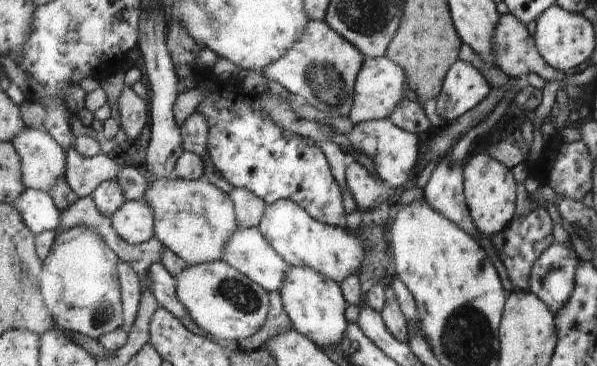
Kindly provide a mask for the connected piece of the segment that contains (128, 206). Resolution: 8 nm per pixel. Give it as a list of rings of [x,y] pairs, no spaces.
[[[144,199],[126,201],[110,221],[114,231],[129,244],[142,244],[155,236],[154,209]]]

